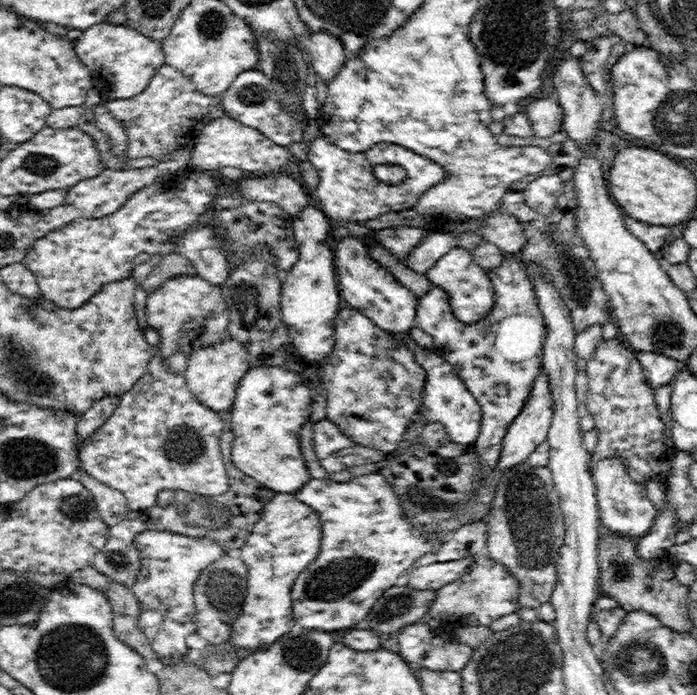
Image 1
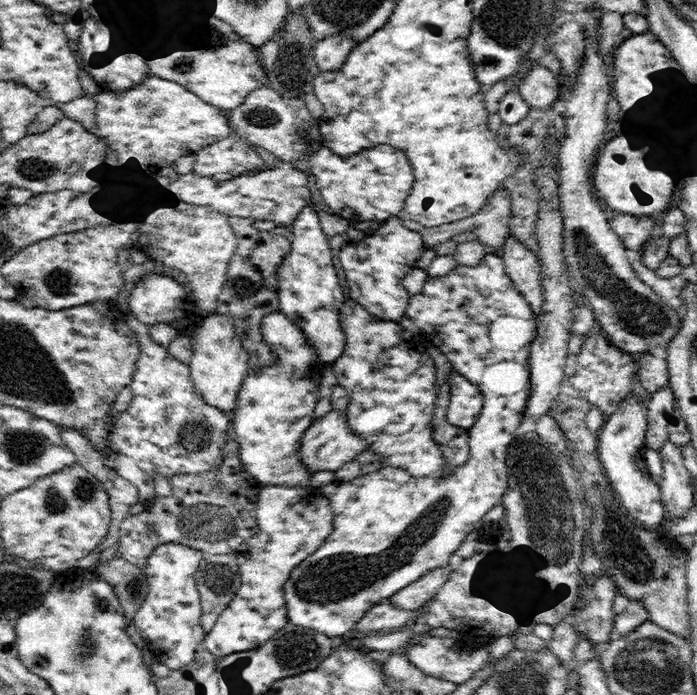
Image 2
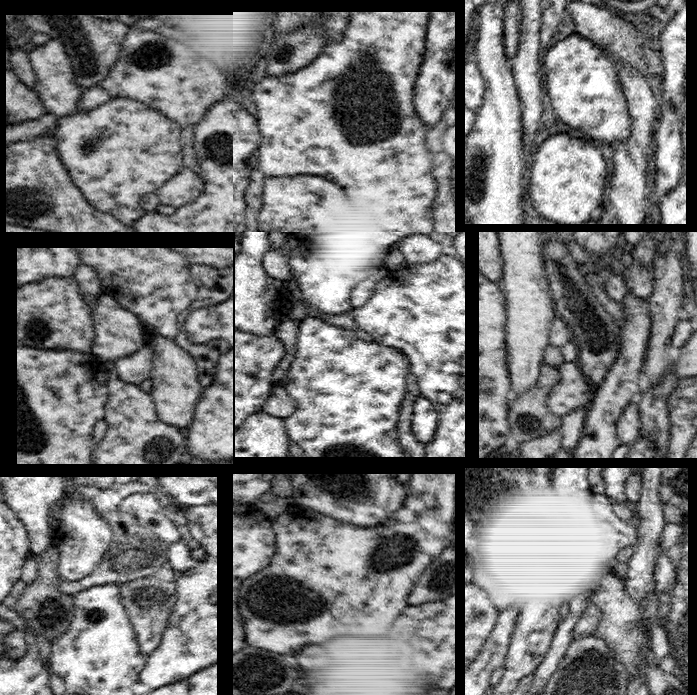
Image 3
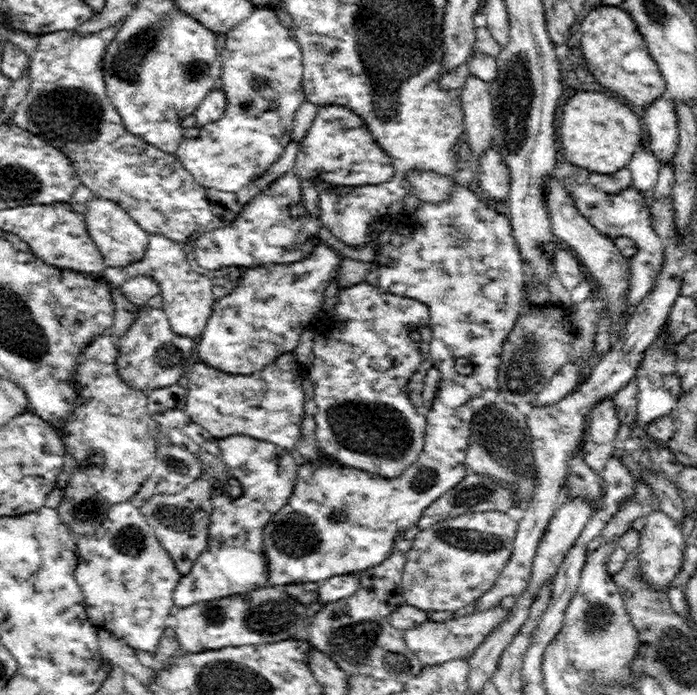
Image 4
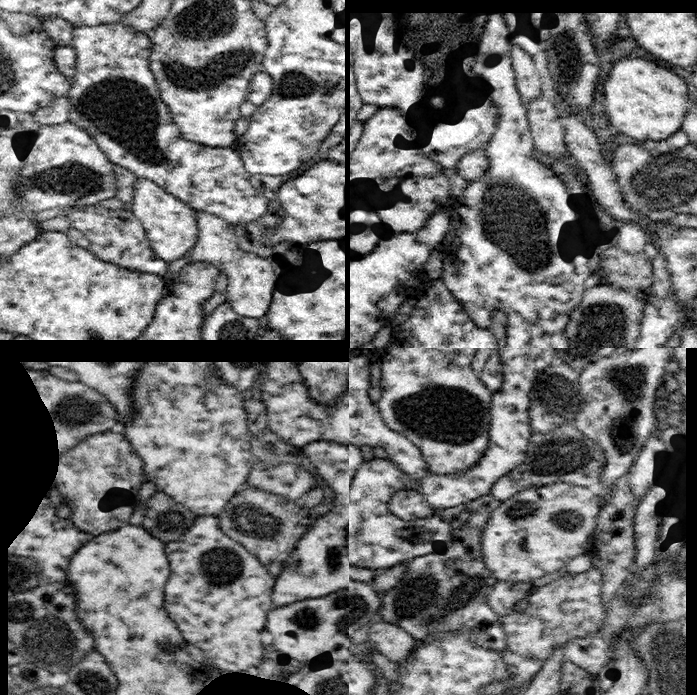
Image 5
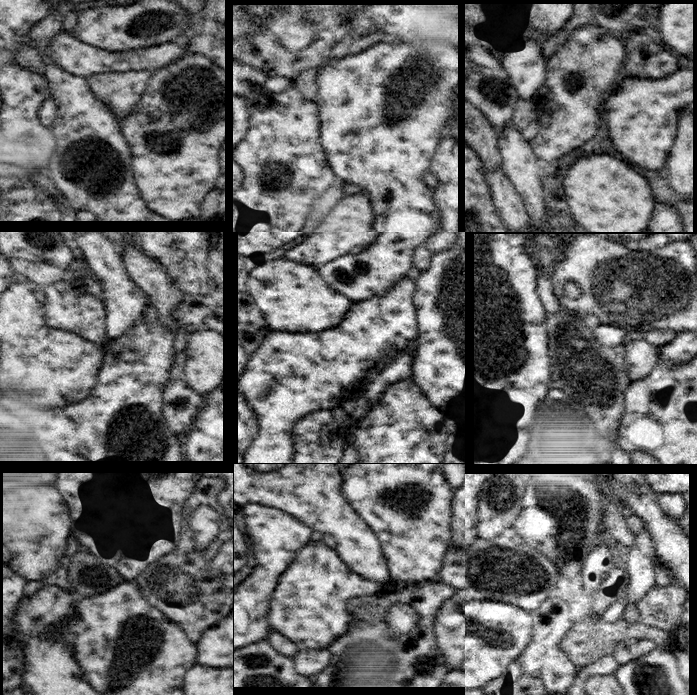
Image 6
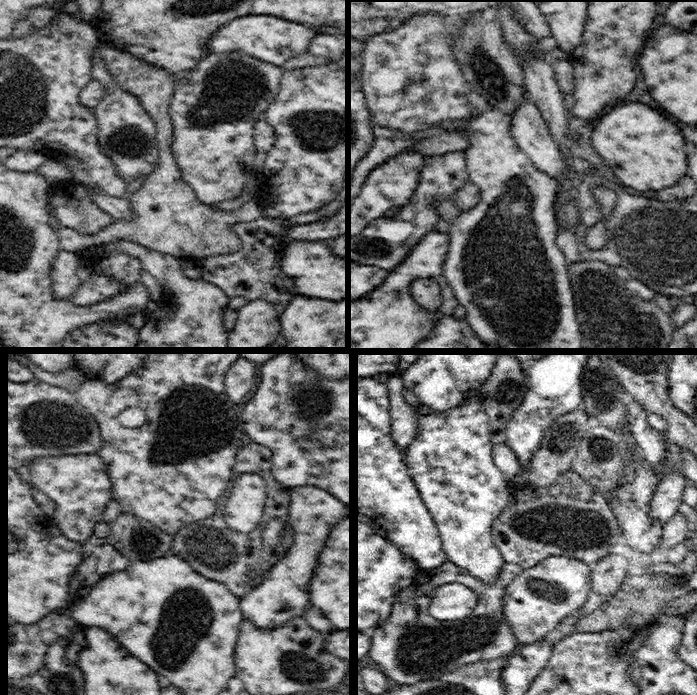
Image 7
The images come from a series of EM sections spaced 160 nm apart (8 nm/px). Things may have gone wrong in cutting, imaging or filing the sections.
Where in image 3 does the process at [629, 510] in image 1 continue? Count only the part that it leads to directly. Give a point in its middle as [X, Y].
[569, 473]

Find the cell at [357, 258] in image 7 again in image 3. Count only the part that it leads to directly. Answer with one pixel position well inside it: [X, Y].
[349, 119]

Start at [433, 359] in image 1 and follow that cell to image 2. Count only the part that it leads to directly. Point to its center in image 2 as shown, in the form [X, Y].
[466, 400]

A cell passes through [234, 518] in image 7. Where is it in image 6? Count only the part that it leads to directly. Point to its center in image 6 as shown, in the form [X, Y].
[204, 523]

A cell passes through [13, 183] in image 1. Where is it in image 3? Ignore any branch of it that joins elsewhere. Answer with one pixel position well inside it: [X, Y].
[33, 190]

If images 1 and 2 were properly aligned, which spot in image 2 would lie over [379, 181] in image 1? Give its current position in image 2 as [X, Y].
[374, 185]

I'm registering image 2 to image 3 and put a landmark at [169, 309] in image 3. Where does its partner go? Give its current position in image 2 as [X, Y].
[209, 263]

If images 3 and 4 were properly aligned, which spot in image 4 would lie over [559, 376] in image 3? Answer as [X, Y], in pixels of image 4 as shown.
[561, 333]

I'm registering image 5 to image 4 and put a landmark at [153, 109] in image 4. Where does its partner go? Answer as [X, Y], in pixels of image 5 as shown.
[199, 98]

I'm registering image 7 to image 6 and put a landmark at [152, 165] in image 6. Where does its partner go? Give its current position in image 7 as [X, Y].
[188, 146]

